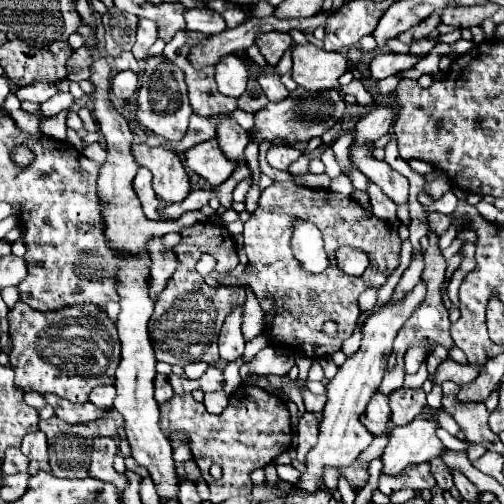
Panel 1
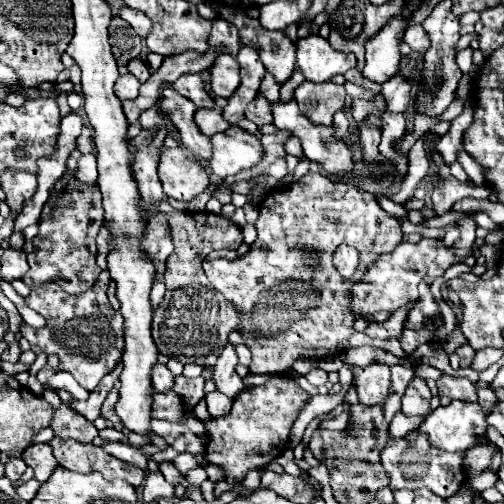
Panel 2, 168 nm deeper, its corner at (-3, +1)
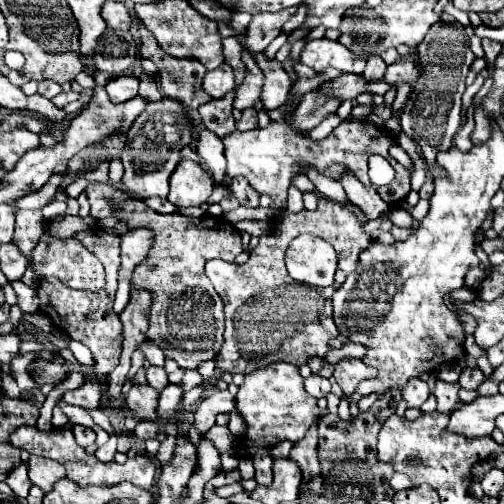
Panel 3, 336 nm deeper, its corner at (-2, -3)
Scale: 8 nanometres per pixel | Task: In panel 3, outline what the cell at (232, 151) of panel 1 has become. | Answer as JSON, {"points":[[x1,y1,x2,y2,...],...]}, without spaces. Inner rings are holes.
{"points":[[247,52,243,54,243,62,245,62,245,68,247,68,245,70,245,80,243,80,243,84,235,92,233,110,253,108,255,102,261,98,261,92,263,92,263,72,257,66,257,62]]}

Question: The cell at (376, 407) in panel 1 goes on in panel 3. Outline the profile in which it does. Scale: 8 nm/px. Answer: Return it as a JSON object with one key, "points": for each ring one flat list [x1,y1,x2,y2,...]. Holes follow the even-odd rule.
{"points":[[345,358,335,364,333,376,335,376,335,382,341,386,341,390,347,396,353,396,353,392,361,380,369,380,369,378,377,376,377,368,371,368,357,358]]}

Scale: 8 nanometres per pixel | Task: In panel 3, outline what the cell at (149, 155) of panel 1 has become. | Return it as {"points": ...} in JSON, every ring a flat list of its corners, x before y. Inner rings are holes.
{"points":[[181,160,169,178,169,202,175,206,201,206,209,200,213,178,193,160]]}

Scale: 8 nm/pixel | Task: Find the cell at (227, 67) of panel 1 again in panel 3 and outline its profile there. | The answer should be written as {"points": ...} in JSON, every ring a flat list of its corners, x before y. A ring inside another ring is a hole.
{"points":[[221,64,217,70,211,70,205,74,203,88,207,94,213,98,223,98,225,94,235,90,235,78,233,78,233,68,227,64]]}

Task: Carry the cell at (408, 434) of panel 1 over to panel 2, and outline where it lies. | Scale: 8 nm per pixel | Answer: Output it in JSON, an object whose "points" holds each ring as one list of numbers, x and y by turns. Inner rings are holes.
{"points":[[452,400,450,404,448,404,448,408,436,408,430,416,426,416,426,420,422,422,422,426,416,430,416,432,410,432,408,436,406,436,406,440,408,442,414,442,416,440,416,436,418,434,428,434,430,436,430,444,432,446,436,446,436,448,440,448,440,450,448,450,448,452,460,452,460,450,468,450,468,448,472,448,472,446,476,446,476,444,482,444,482,442,486,442,486,430,488,430,488,422,486,422,486,416,492,412,496,408,496,404,494,406,490,406,490,408,484,408,484,406,480,406,478,402,464,402,464,400]]}

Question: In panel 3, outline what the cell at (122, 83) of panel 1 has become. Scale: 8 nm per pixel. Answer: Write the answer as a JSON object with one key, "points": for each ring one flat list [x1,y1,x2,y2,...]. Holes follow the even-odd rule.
{"points":[[117,76,105,86,111,102,115,102,115,104,135,98,137,88,139,88,139,78,135,78,135,76]]}

